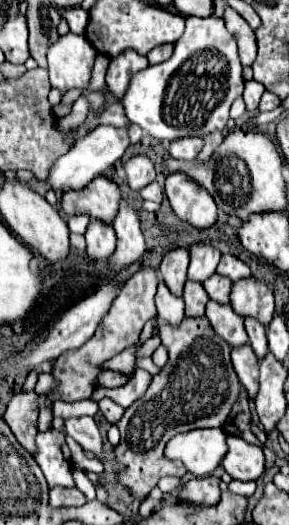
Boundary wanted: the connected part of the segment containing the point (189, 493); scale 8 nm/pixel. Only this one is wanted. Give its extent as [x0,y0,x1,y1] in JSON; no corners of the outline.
[179,476,221,506]

